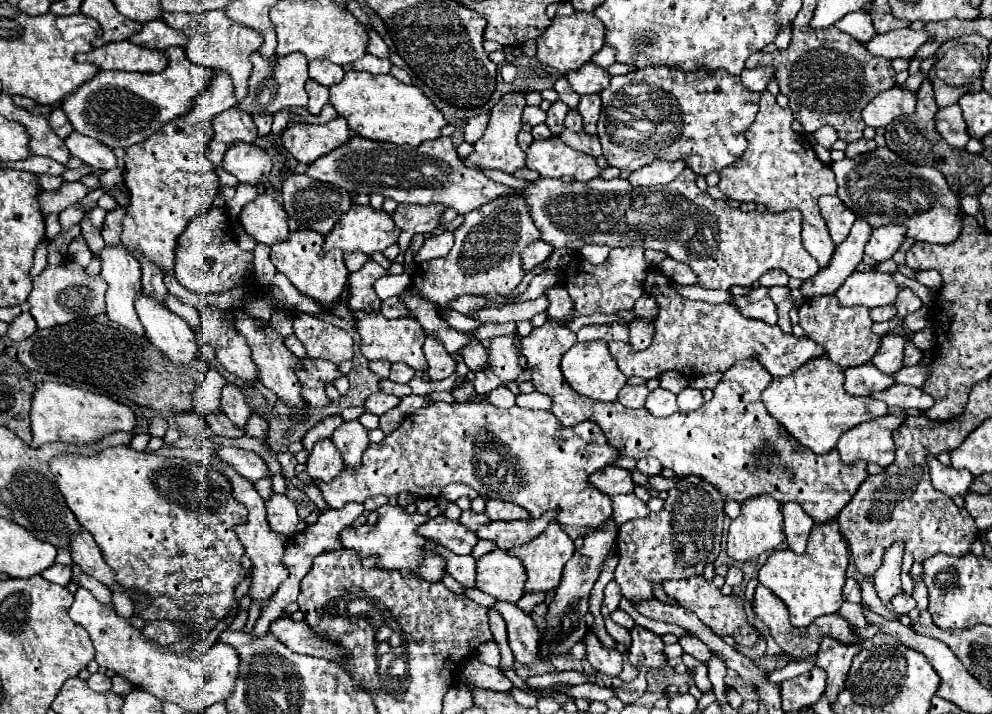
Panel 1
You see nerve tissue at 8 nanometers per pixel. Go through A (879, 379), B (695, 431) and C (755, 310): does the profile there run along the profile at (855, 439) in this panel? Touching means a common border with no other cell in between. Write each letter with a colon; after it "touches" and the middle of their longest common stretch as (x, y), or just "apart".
A: apart
B: touches (848, 463)
C: apart

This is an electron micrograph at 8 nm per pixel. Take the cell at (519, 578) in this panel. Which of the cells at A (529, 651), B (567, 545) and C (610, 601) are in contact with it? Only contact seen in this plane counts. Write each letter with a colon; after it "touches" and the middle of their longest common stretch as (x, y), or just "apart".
A: touches (507, 602)
B: touches (523, 567)
C: apart

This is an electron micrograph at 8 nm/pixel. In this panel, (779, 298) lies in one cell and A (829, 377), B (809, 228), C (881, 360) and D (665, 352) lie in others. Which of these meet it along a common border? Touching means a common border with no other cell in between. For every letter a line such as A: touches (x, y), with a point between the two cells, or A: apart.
A: apart
B: apart
C: apart
D: touches (782, 329)

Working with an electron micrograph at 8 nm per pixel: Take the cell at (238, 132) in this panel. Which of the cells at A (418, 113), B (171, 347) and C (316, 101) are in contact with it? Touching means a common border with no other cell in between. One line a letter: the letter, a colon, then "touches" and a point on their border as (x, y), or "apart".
A: apart
B: apart
C: apart

